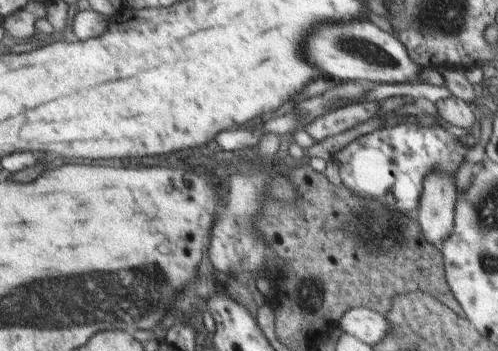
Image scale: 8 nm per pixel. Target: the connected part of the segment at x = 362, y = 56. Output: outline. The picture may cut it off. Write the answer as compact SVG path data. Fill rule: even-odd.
M366 19L352 23L324 23L320 31L314 31L306 39L306 57L320 65L326 75L338 77L338 80L354 80L373 85L416 83L416 75L423 69L411 58L402 41L378 29Z

